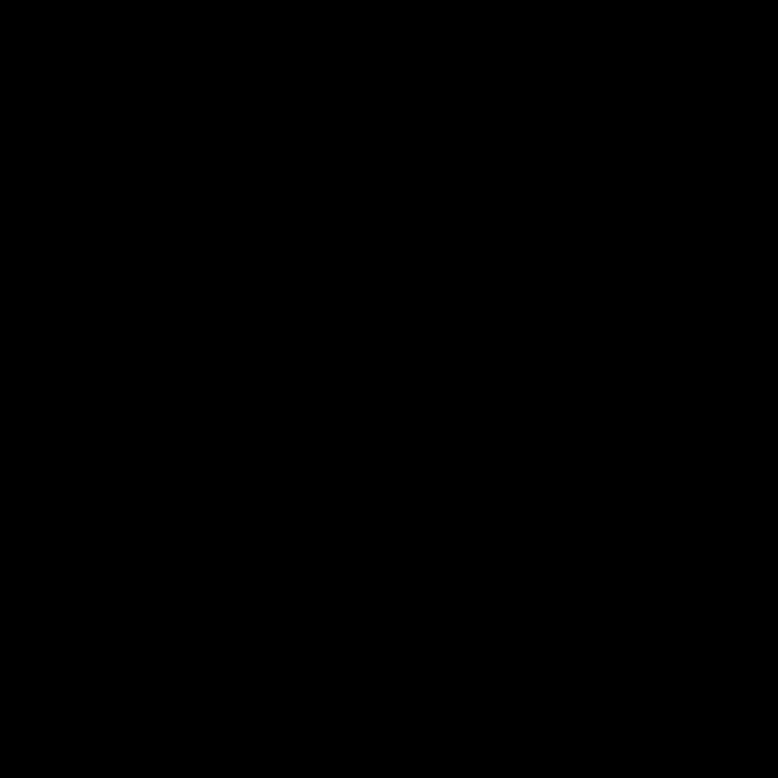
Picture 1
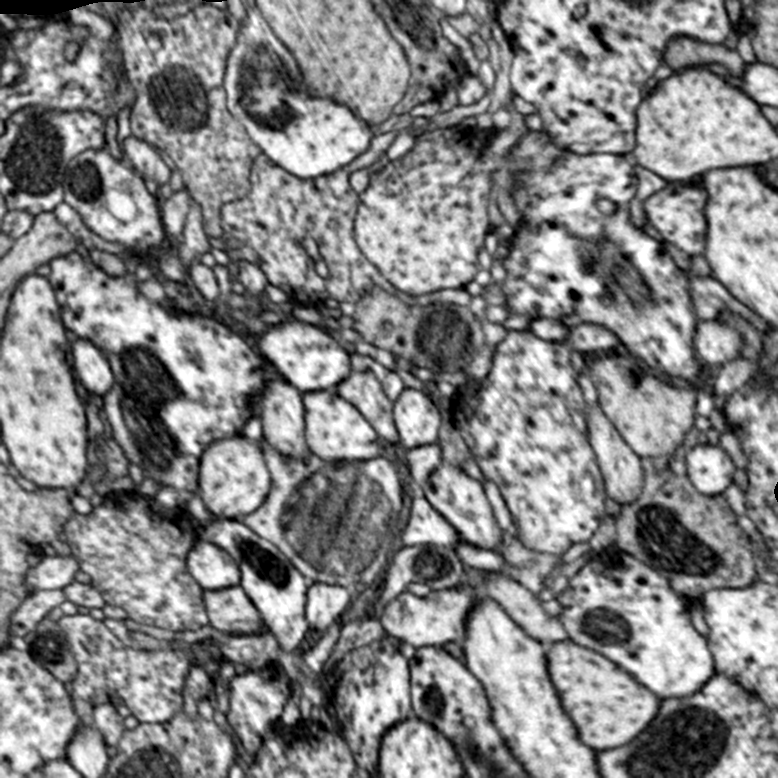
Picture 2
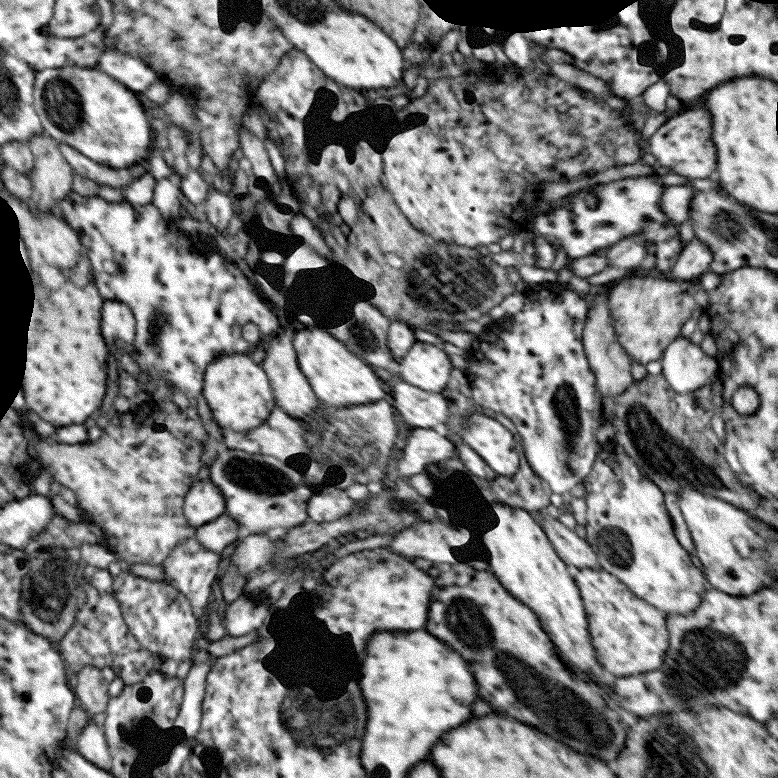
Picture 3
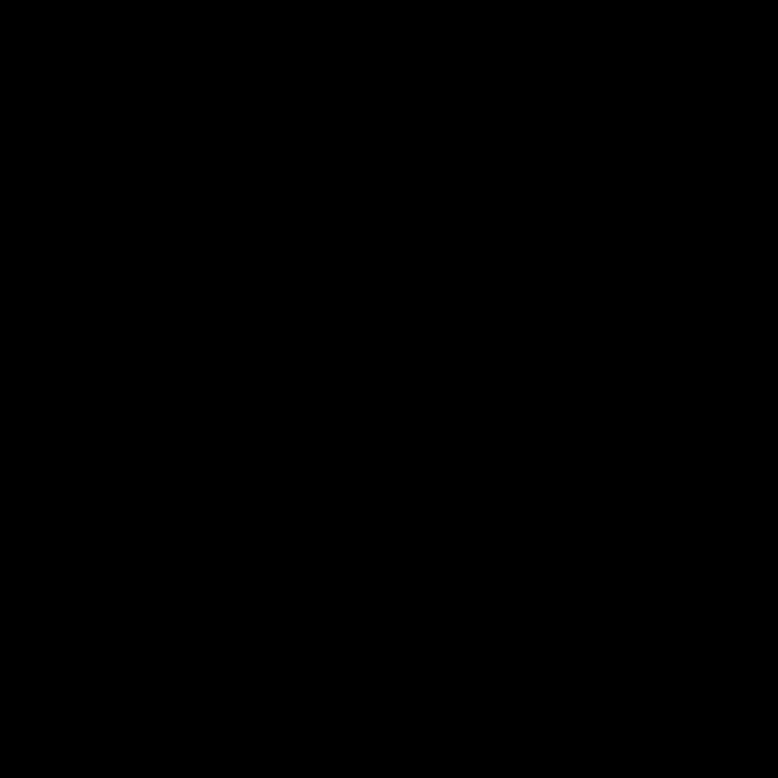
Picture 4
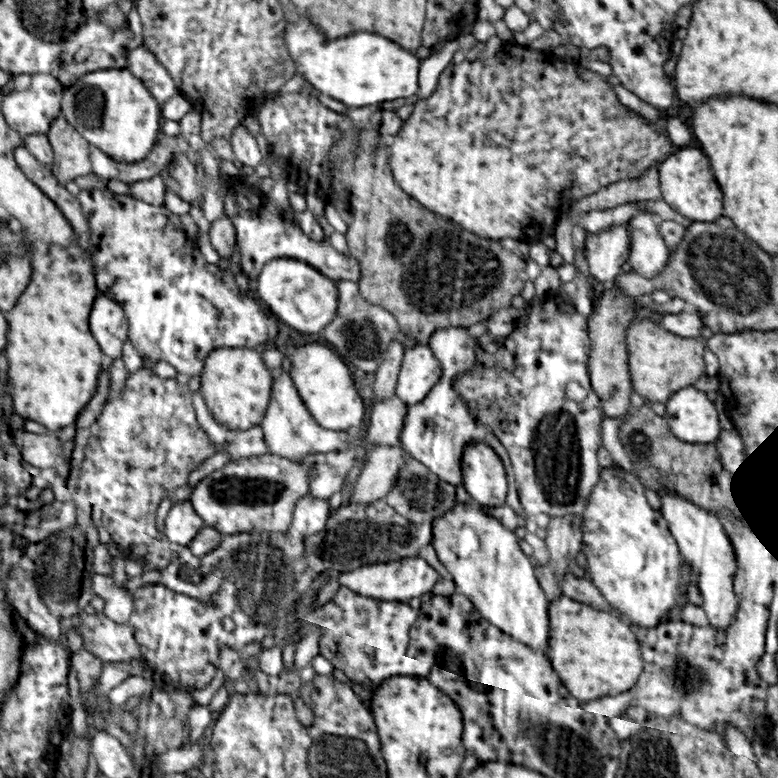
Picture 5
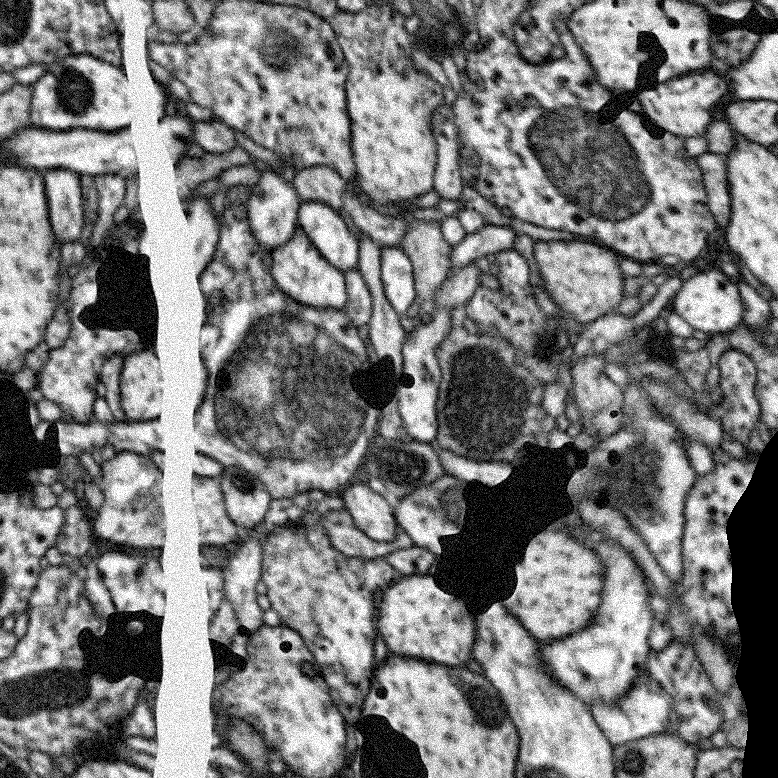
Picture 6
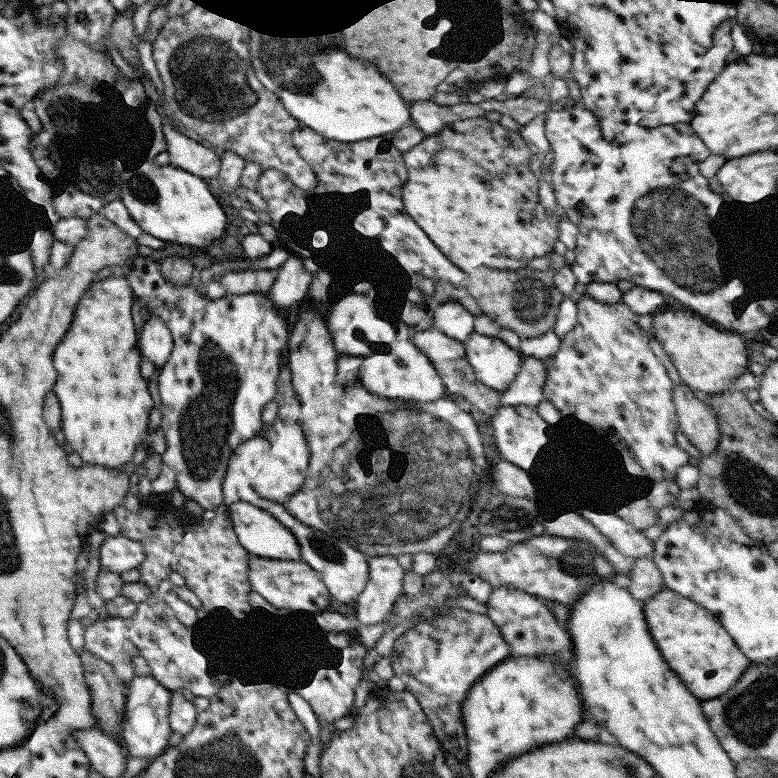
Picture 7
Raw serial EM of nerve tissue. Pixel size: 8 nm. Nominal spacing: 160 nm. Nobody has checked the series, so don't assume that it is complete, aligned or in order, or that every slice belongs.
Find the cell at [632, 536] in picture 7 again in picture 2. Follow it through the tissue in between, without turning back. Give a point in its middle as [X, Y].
[486, 559]

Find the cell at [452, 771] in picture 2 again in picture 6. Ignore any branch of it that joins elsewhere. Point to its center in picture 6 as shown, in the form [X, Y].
[424, 617]

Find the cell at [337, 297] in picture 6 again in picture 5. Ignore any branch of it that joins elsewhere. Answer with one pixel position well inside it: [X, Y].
[324, 382]

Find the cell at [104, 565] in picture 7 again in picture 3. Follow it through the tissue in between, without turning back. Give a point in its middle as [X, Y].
[19, 524]

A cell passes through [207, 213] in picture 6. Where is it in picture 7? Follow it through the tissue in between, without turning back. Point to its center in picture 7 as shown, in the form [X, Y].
[294, 281]

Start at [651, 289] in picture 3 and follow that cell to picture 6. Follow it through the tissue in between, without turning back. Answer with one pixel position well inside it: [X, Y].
[583, 278]

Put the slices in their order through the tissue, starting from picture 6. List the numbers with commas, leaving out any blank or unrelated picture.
6, 7, 2, 3, 5

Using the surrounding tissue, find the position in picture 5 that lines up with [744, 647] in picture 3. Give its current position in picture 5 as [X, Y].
[715, 673]

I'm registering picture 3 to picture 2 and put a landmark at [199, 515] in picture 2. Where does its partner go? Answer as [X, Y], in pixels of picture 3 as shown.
[201, 442]

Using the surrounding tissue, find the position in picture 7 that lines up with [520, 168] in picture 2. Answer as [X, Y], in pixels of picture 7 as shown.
[576, 158]

